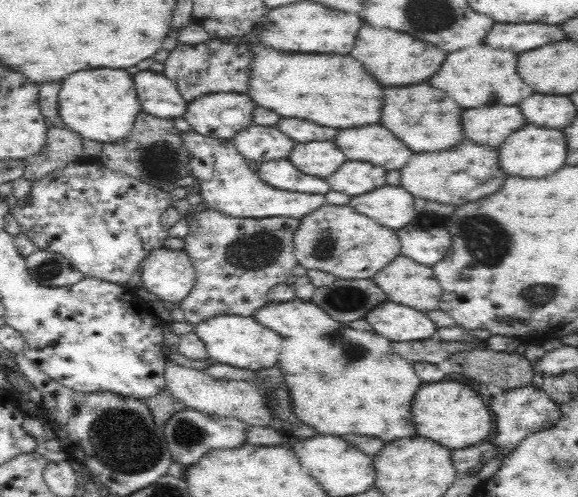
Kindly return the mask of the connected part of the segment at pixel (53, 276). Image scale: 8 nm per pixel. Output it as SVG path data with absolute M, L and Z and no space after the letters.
M36 249L33 254L29 254L24 259L29 274L40 285L69 286L86 277L64 256L51 251Z

